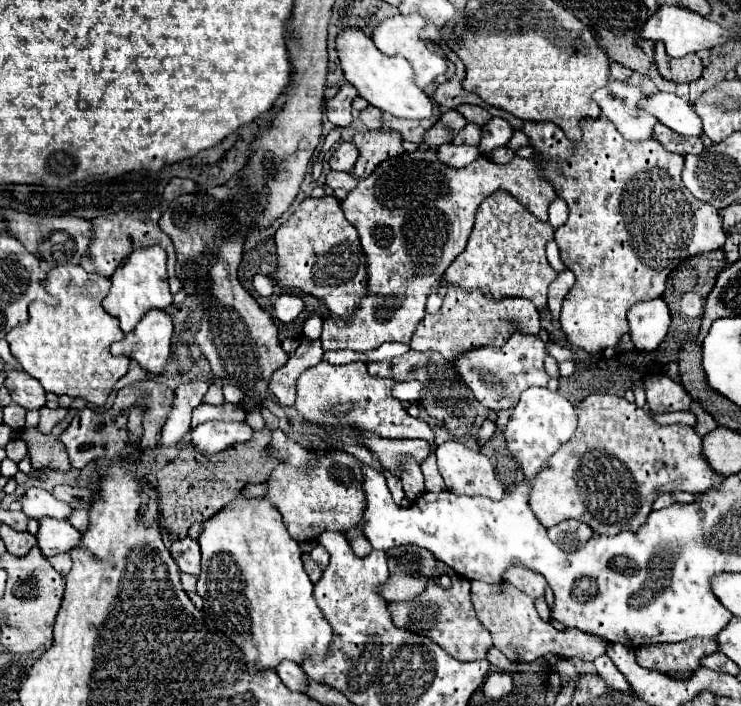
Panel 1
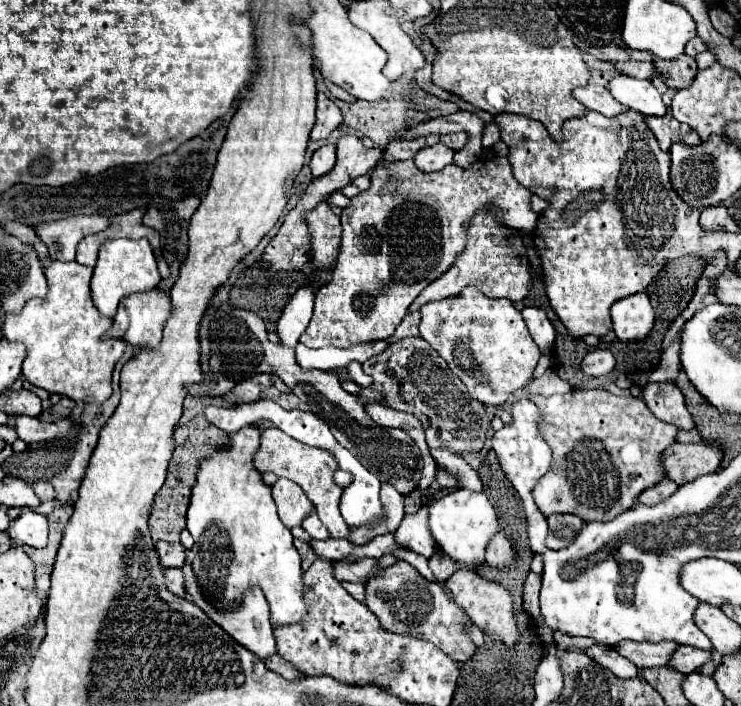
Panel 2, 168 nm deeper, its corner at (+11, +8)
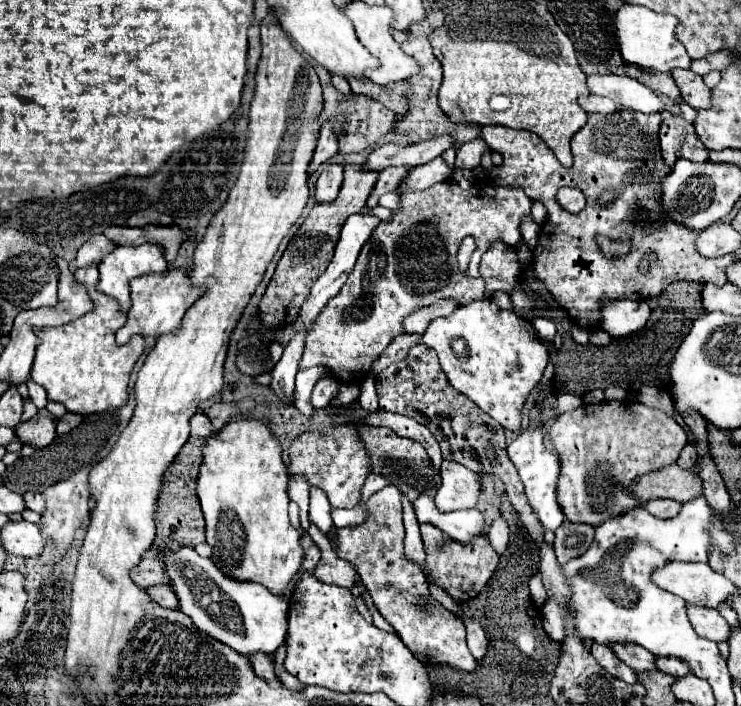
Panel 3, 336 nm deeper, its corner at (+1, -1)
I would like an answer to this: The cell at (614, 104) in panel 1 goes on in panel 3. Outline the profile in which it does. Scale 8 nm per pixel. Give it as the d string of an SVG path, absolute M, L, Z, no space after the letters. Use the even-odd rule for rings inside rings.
M586 96L586 98L578 98L578 104L588 112L598 112L598 114L612 114L618 110L618 106L610 100L610 98L602 98L602 96Z

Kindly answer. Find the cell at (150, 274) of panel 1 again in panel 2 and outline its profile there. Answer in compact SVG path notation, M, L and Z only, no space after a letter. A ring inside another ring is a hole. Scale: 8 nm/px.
M112 239L100 247L98 263L92 275L92 301L102 317L114 319L118 303L130 293L152 291L160 285L162 277L156 267L156 259L152 255L152 247L148 239Z

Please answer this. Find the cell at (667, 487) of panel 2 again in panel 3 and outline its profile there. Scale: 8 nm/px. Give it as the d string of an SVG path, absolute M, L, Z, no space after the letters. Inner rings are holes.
M650 500L650 502L646 504L646 510L648 510L652 516L660 518L660 520L674 518L674 516L680 512L680 508L682 508L682 504L678 504L678 502L674 502L674 500Z

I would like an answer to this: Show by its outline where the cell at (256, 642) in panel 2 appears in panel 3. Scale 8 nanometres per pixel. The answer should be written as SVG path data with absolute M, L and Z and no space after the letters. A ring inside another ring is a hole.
M174 536L166 540L166 548L156 548L156 556L164 562L168 584L174 586L174 594L178 594L178 604L180 604L178 610L190 616L198 630L202 630L204 634L210 634L210 638L216 638L218 642L234 648L236 652L244 656L254 654L254 652L274 654L276 648L284 644L286 630L288 630L288 600L286 598L278 598L276 594L270 594L270 590L266 590L260 584L238 582L222 574L222 570L218 570L218 566L210 558L202 558L190 546L180 546L174 540Z

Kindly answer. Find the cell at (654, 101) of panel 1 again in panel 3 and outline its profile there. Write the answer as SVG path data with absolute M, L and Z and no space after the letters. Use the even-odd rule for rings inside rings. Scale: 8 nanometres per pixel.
M594 74L588 76L586 86L590 90L590 94L596 96L606 96L614 102L618 102L618 106L642 112L642 114L654 114L654 112L662 112L664 104L662 100L644 84L640 84L634 78L628 76L616 76L616 74Z

